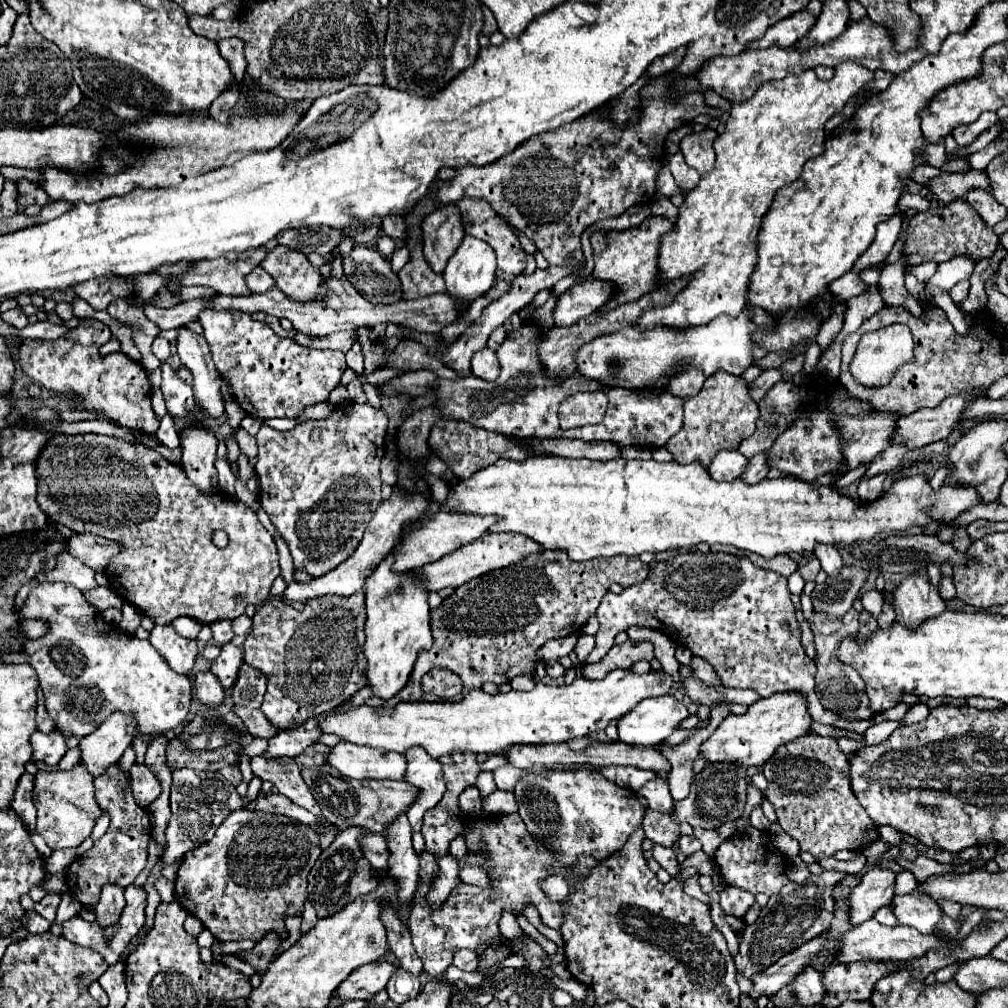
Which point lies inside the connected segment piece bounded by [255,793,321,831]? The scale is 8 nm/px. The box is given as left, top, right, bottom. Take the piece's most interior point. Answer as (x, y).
(271, 802)

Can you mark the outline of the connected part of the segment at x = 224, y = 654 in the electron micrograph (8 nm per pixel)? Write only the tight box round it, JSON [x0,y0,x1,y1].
[211,643,243,689]

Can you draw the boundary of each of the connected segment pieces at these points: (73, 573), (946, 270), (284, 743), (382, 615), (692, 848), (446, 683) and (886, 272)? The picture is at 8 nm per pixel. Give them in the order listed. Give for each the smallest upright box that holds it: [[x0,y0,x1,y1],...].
[[35,553,97,593],[925,255,989,339],[263,719,321,759],[363,557,433,701],[679,835,701,855],[423,669,461,699],[877,255,923,317]]

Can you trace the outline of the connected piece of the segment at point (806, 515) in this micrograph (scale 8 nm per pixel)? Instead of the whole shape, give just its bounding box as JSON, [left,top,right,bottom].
[445,455,981,561]

